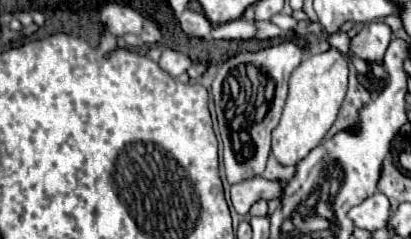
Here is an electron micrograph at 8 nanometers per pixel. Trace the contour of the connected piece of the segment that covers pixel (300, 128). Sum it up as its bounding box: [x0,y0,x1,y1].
[272,49,348,165]

